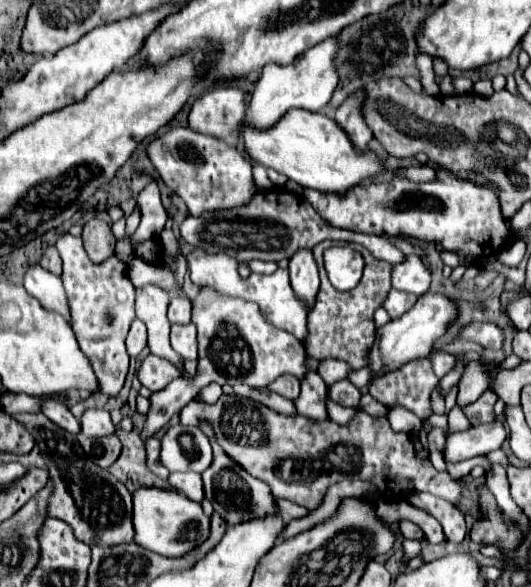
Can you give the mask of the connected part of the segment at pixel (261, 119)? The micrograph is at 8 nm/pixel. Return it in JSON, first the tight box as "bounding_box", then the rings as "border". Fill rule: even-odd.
{"bounding_box":[243,34,339,128],"border":[[[339,34],[315,44],[307,52],[299,54],[299,58],[295,58],[295,62],[287,66],[267,64],[263,68],[261,78],[255,84],[255,92],[249,102],[249,112],[243,122],[257,126],[257,128],[271,128],[289,108],[303,108],[309,112],[319,112],[323,106],[327,106],[339,82],[339,74],[335,70],[337,52],[339,52]]]}

